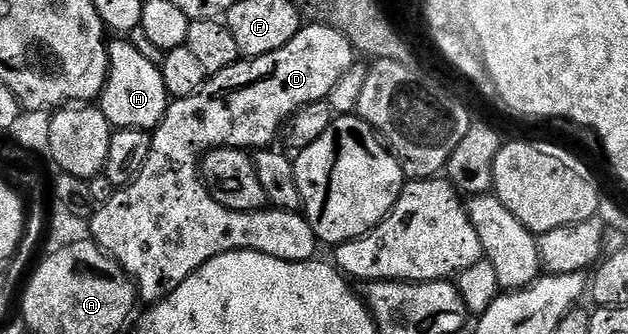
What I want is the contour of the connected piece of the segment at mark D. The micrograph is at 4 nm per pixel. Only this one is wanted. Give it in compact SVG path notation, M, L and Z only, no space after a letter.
M311 22L300 28L299 33L288 44L281 46L281 50L273 50L273 54L265 54L264 56L256 56L254 58L240 58L233 66L214 73L197 94L186 96L180 100L172 99L168 103L167 113L163 115L162 122L151 132L151 153L141 170L141 174L137 174L134 182L127 185L127 187L112 191L111 197L108 200L102 201L96 207L95 213L92 214L89 221L89 227L91 227L91 232L89 232L90 239L94 240L108 256L113 257L127 272L127 275L134 280L138 295L142 299L144 296L147 302L163 300L178 284L185 282L185 278L189 278L189 274L193 274L198 268L205 266L205 262L209 262L226 252L260 252L261 254L269 254L273 258L292 260L293 262L316 259L317 252L315 252L315 248L317 249L317 241L313 234L313 226L309 226L306 216L295 210L238 212L237 210L229 210L225 206L221 206L221 202L214 200L211 192L207 189L207 185L201 179L201 157L203 153L209 152L213 148L243 148L244 146L251 146L247 144L255 144L254 146L270 145L272 143L271 139L275 135L280 135L281 129L292 119L295 112L299 112L303 107L318 100L328 99L333 86L337 86L337 82L351 69L351 65L356 63L356 60L357 53L351 47L345 34L341 34L337 29L331 28L327 24Z

